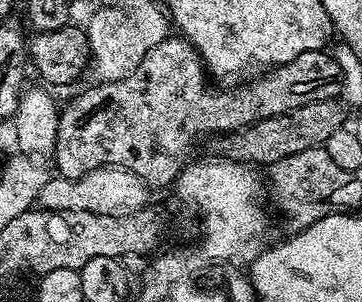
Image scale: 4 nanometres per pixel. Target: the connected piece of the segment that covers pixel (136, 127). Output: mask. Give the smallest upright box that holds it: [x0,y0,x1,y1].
[52,35,343,190]

